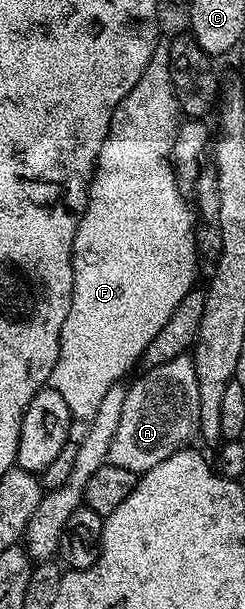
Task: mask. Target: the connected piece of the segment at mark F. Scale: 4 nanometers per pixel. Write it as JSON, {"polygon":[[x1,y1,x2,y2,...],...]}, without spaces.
{"polygon":[[165,43,154,45,154,53,148,62,148,66,140,74,140,82,132,86,132,90,122,100,121,104,112,114,110,119,110,132,104,138,104,146,98,155,98,162,94,166,94,178,90,181,90,194,86,197,86,209,82,211,82,217,76,230,76,238,72,242,72,270,74,271,74,285,72,286,72,302,68,310,68,318,64,318,64,326,60,330,60,342,58,343,58,361,50,375,50,384,58,390,58,399,81,422,89,422,96,414,100,401,113,384,123,379,122,375,139,363,145,348,162,327,173,316,178,303,184,298,187,291,195,287,194,279,198,276,198,240,194,237,195,213,191,205,186,205,187,197,178,189,178,180,174,177,174,165,172,153,174,150,174,133,180,123,178,100,174,96,174,87,170,81,170,50]]}

